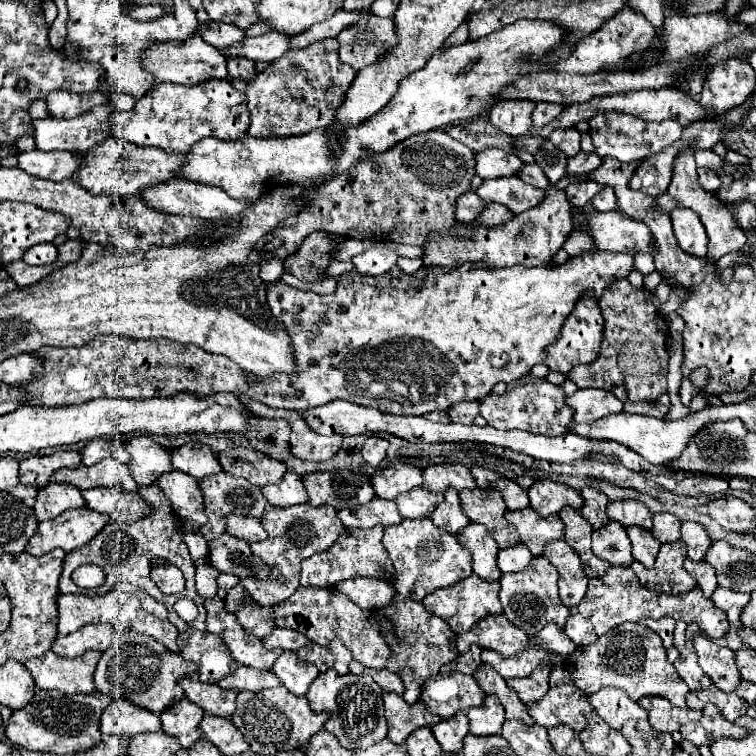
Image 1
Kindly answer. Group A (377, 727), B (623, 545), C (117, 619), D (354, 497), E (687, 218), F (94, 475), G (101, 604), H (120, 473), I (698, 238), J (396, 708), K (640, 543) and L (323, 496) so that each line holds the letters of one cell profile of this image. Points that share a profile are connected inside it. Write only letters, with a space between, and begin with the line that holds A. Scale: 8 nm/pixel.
A
B
C G
D L
E I
F H
J
K

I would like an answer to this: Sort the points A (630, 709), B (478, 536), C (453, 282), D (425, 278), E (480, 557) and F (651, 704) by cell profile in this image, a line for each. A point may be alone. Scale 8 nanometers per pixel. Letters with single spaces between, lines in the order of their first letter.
A
B E
C D
F

